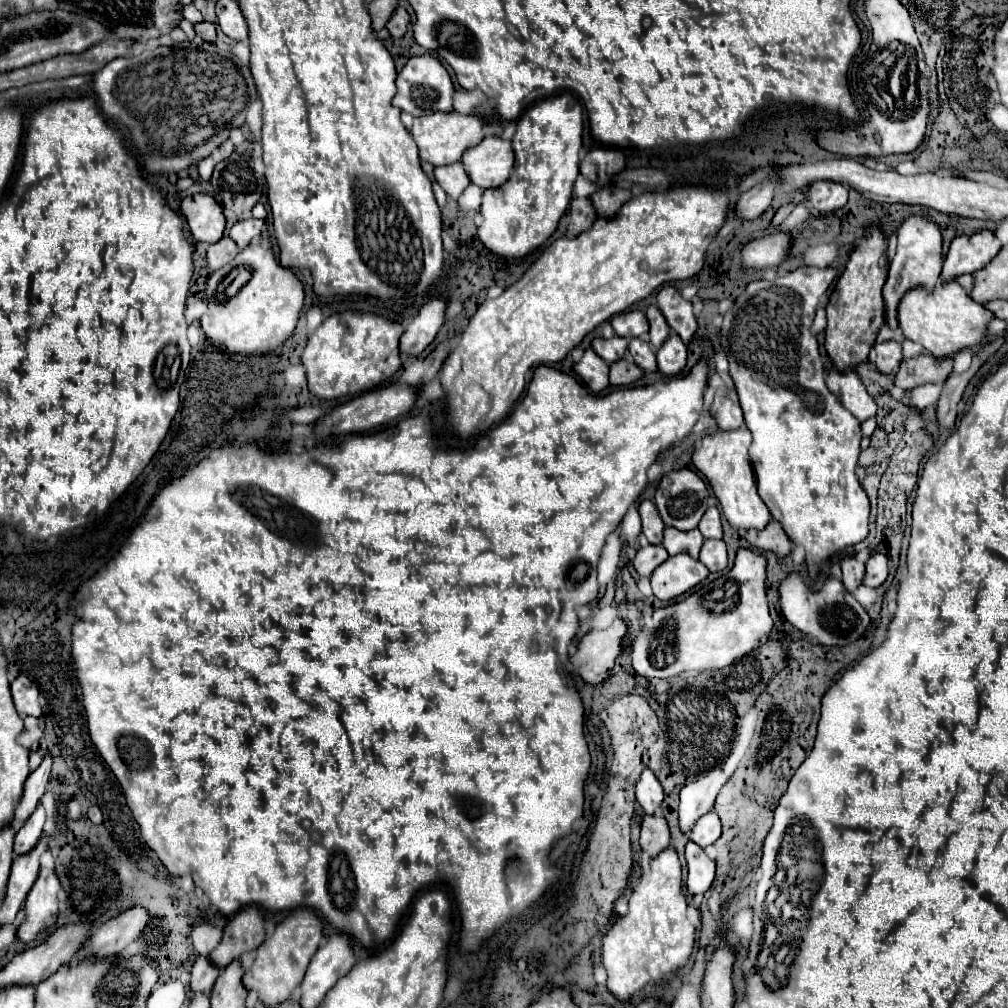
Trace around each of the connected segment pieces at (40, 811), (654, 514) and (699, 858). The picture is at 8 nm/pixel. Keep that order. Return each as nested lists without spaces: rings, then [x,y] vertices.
[[[42,806],[36,808],[36,812],[28,818],[28,822],[18,830],[14,840],[14,852],[16,854],[28,854],[42,836],[42,826],[46,822],[46,810]]]
[[[642,500],[640,504],[640,518],[642,518],[642,532],[648,538],[650,544],[660,544],[662,542],[662,532],[664,532],[664,522],[650,500]]]
[[[688,842],[686,844],[686,864],[688,864],[688,880],[686,880],[688,892],[704,894],[712,886],[712,880],[714,880],[714,870],[716,870],[714,860],[708,858],[706,852],[698,844]]]

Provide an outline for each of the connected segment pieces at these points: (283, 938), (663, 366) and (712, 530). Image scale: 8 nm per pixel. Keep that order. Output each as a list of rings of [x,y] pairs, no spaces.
[[[292,910],[276,926],[276,932],[258,946],[256,960],[252,968],[244,974],[244,986],[248,990],[258,990],[262,1002],[268,1006],[284,1002],[292,994],[292,990],[302,982],[310,958],[318,950],[322,936],[324,936],[324,926],[320,914],[316,914],[314,910]]]
[[[670,334],[666,344],[656,352],[658,360],[658,372],[662,372],[666,378],[672,378],[680,374],[686,366],[686,346],[678,338],[678,334]]]
[[[708,508],[698,524],[698,530],[704,538],[722,538],[722,524],[720,524],[720,512],[716,508]]]

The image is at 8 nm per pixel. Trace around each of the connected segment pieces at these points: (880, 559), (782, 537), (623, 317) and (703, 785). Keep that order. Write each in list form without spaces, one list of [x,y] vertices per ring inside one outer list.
[[[884,554],[870,556],[870,560],[866,562],[866,574],[862,584],[870,588],[878,588],[884,584],[886,576],[888,576],[888,558]]]
[[[770,520],[764,530],[746,530],[744,538],[754,548],[770,550],[770,552],[774,552],[780,558],[784,558],[790,552],[790,548],[792,548],[790,542],[788,542],[788,536],[784,532],[784,528],[776,520]]]
[[[632,310],[632,312],[622,312],[612,318],[612,328],[620,338],[638,338],[644,332],[648,332],[648,320],[642,312]]]
[[[719,766],[708,771],[707,774],[698,778],[696,782],[690,782],[680,792],[680,828],[688,836],[694,822],[712,810],[716,794],[728,781],[730,775],[726,774]]]

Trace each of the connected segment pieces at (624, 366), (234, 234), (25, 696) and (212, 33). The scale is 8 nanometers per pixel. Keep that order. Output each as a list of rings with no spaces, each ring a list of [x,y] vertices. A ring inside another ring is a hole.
[[[624,358],[624,362],[614,362],[614,366],[610,366],[610,384],[612,386],[628,386],[628,384],[634,384],[636,380],[640,380],[642,376],[644,376],[644,372],[630,358]]]
[[[250,218],[250,220],[240,220],[230,228],[230,238],[238,244],[238,248],[246,248],[250,244],[252,238],[256,238],[262,232],[264,220],[258,218]]]
[[[18,676],[12,684],[10,684],[10,690],[12,690],[12,698],[14,698],[14,704],[16,704],[16,710],[20,716],[40,716],[40,704],[38,704],[38,688],[34,686],[34,682],[30,682],[28,678],[24,676]]]
[[[200,22],[194,26],[196,34],[202,36],[206,42],[216,42],[216,26],[210,22]]]

